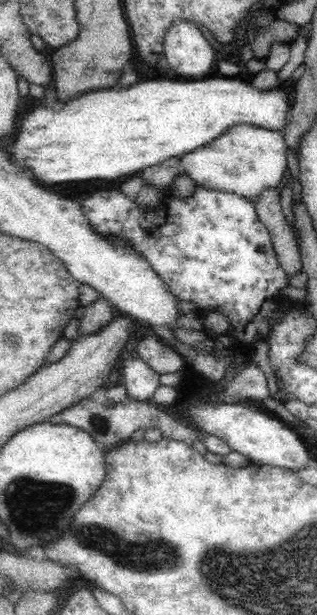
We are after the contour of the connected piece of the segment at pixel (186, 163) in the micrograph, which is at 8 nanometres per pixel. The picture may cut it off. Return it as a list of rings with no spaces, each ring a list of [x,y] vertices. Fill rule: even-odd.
[[[235,124],[224,135],[220,135],[206,147],[187,152],[181,158],[185,174],[196,186],[210,191],[230,192],[256,202],[263,191],[282,190],[287,178],[286,141],[282,131],[268,131],[250,124]]]

